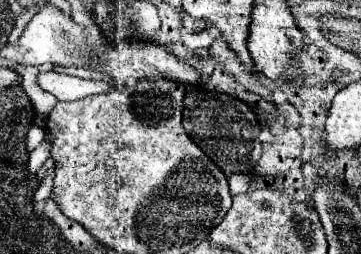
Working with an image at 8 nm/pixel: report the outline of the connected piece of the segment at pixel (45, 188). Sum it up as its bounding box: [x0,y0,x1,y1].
[32,169,54,205]

